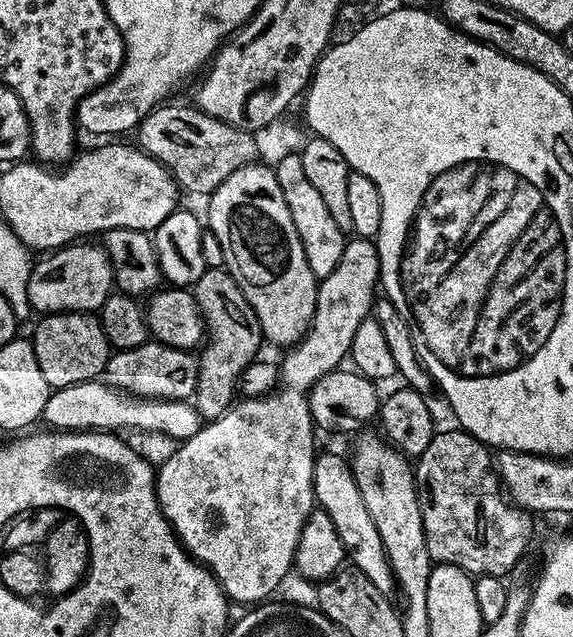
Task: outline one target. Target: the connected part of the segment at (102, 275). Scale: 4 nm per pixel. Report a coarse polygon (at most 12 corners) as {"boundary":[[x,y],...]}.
{"boundary":[[95,242],[56,248],[34,265],[39,314],[94,313],[113,291]]}

